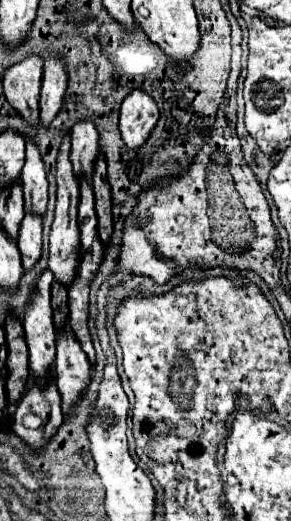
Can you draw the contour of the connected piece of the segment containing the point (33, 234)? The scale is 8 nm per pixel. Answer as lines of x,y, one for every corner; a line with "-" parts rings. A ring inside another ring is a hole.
26,213
16,245
20,249
24,269
30,271
42,255
42,219
38,215

